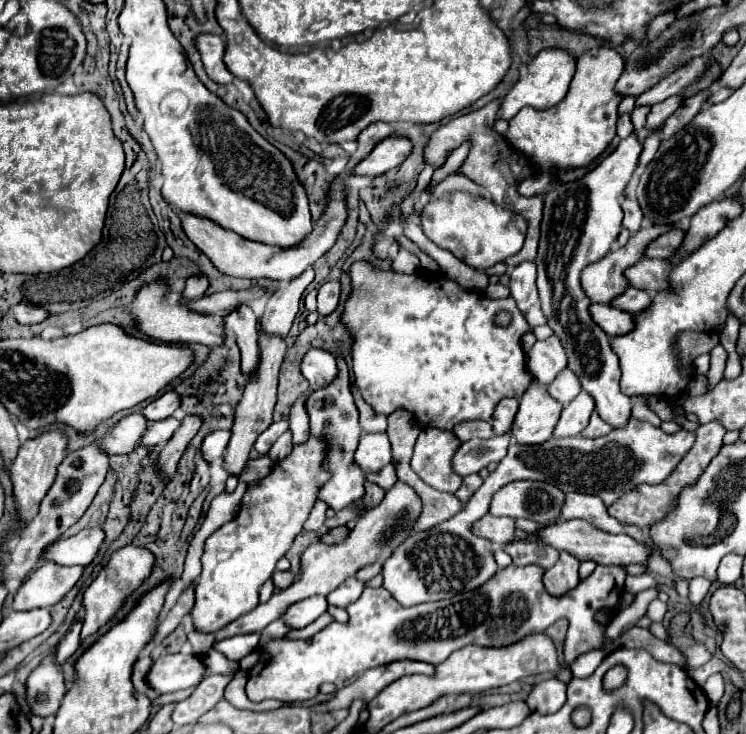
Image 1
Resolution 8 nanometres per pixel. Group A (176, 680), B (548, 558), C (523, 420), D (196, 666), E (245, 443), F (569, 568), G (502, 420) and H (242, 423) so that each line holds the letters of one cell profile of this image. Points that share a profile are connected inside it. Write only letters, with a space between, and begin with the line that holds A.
A D
B
C
E H
F
G

